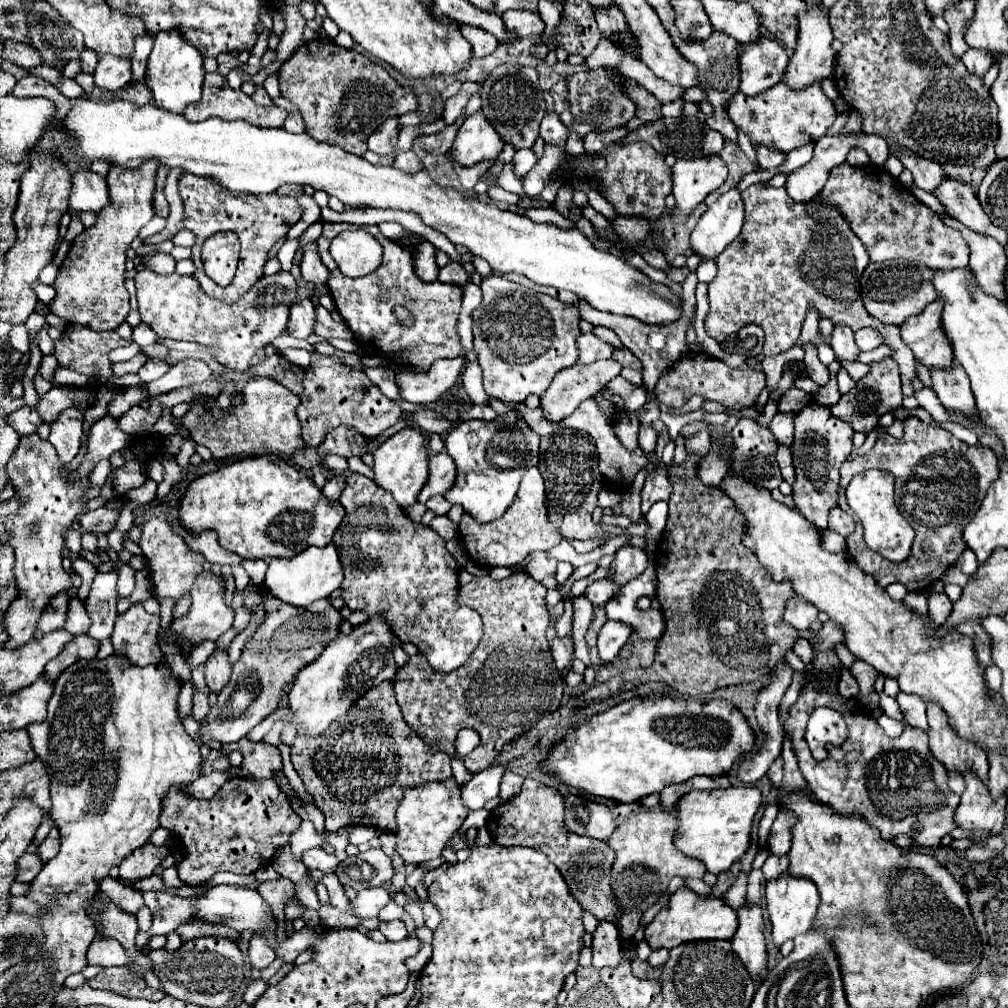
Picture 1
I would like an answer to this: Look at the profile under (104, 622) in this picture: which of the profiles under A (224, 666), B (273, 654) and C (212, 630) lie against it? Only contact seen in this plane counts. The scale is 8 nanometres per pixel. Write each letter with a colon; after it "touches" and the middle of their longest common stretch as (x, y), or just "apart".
A: apart
B: apart
C: apart

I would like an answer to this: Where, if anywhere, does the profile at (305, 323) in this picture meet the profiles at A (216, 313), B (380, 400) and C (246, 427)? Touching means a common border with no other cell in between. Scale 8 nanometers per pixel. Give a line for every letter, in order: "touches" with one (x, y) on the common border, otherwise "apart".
A: touches (289, 312)
B: apart
C: apart

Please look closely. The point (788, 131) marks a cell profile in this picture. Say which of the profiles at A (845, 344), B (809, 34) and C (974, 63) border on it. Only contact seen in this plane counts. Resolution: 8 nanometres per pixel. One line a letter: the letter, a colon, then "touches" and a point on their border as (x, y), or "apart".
A: apart
B: touches (803, 86)
C: apart

